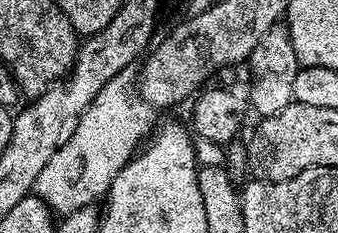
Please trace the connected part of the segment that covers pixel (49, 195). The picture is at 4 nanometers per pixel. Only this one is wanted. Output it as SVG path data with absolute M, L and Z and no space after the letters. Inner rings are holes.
M131 70L120 71L110 82L105 83L104 88L98 92L92 99L92 104L79 115L75 120L70 141L62 145L42 165L42 173L38 173L34 194L48 204L57 216L63 217L74 213L83 207L93 206L104 194L112 191L112 182L114 177L118 177L121 169L132 160L133 155L139 152L142 144L153 134L154 122L152 123L152 114L154 108L138 90L137 80Z

